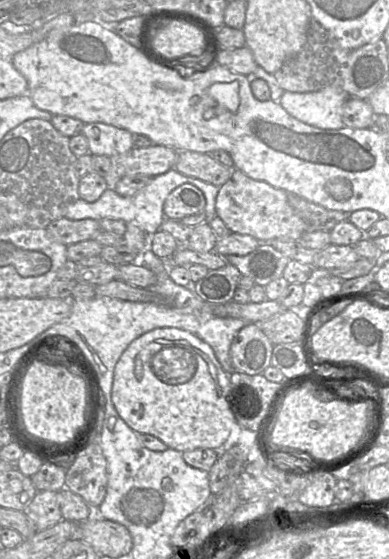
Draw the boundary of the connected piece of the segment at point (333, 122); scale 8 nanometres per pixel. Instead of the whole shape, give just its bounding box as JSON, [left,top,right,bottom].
[253,66,350,129]

